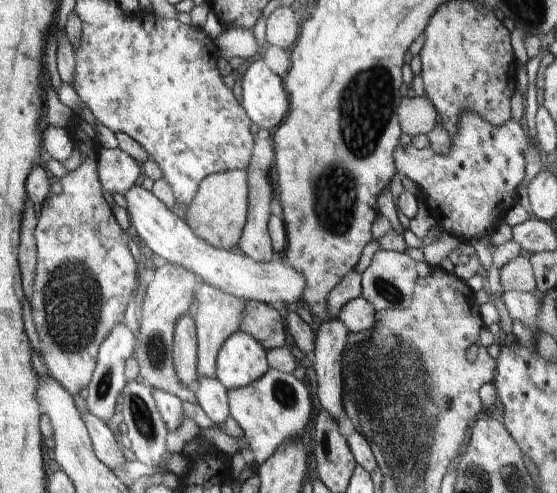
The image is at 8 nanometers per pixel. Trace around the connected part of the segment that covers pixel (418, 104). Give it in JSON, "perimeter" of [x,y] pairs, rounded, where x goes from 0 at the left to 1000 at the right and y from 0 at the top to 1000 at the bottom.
{"perimeter":[[[736,189],[716,211],[715,247],[724,270],[767,274],[785,252],[785,227],[768,199]]]}

